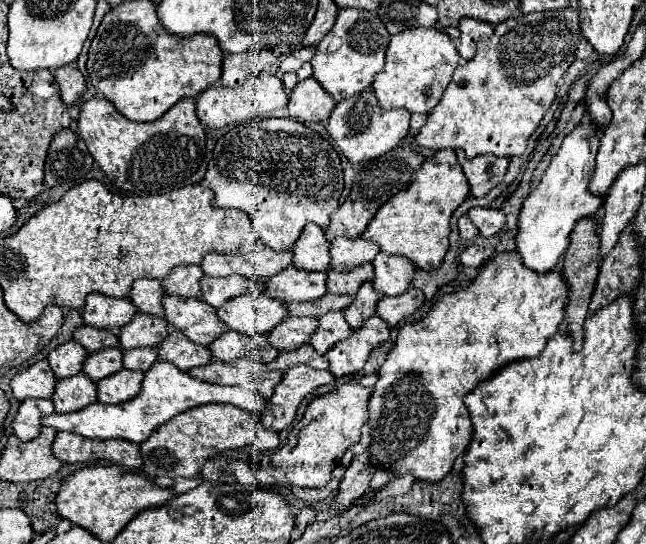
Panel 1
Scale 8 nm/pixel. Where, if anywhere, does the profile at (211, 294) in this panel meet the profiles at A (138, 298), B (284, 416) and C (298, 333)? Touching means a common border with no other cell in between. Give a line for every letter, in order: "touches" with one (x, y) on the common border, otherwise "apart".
A: apart
B: apart
C: apart

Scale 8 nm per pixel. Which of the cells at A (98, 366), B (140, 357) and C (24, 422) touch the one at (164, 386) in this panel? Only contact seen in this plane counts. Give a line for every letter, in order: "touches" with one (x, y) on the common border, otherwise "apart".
A: apart
B: touches (151, 365)
C: touches (46, 416)

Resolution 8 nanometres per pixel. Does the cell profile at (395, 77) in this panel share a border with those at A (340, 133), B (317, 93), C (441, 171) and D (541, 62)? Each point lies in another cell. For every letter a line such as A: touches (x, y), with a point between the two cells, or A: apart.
A: touches (383, 107)
B: apart
C: apart
D: touches (445, 88)

